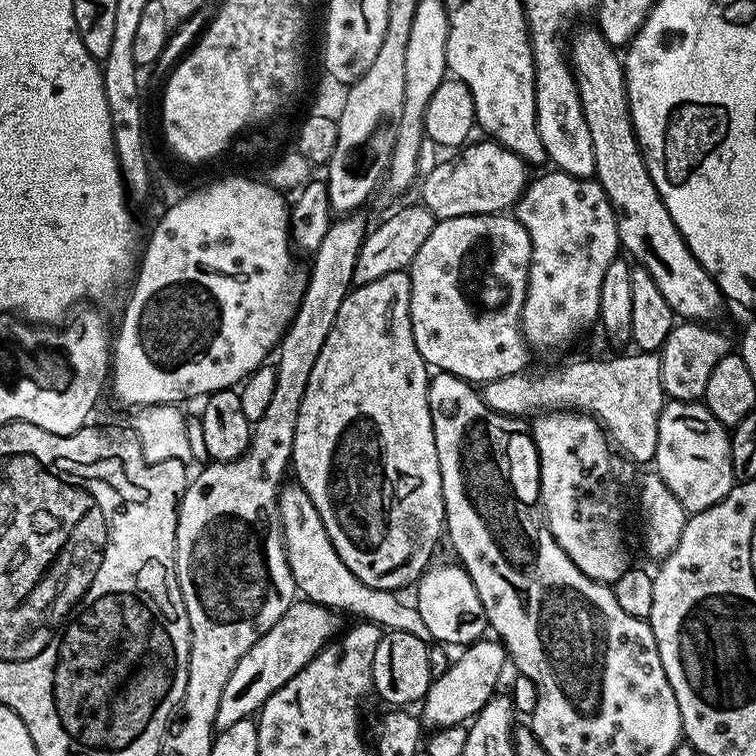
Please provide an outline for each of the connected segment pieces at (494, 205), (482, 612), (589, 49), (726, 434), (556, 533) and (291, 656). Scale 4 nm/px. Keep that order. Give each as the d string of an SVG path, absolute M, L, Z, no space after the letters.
M484 138L481 141L481 144L469 143L461 147L453 155L457 155L453 160L444 160L441 164L434 165L428 173L423 173L418 184L418 200L432 211L437 220L449 220L459 216L504 214L524 193L530 180L529 165L525 164L522 158L518 158L518 154L506 150L495 140Z
M433 563L416 581L414 605L426 622L433 641L445 646L453 646L452 644L467 646L475 644L485 635L488 619L486 610L482 606L482 598L478 598L478 590L474 590L470 574L459 563L451 563Z
M577 27L571 33L572 45L567 45L566 55L578 86L582 114L586 114L586 126L590 126L590 142L594 142L595 179L599 180L616 212L623 251L628 251L627 255L644 268L650 278L654 278L658 290L662 290L662 298L666 298L677 317L701 322L715 321L712 319L726 304L725 297L713 282L712 273L705 270L688 249L684 235L678 230L674 218L670 218L670 210L666 210L650 178L640 144L636 141L636 132L632 129L621 57L617 49L606 42L599 27L591 27Z
M668 400L658 418L658 450L654 461L656 475L670 486L670 494L682 502L685 513L701 512L714 506L726 495L734 483L730 466L730 432L710 414L710 410L694 400Z
M548 410L532 422L530 435L540 455L540 504L546 527L582 574L611 585L633 563L624 537L624 503L628 487L634 484L634 465L613 447L591 414Z
M305 598L297 599L254 646L234 666L234 674L230 674L230 682L222 690L222 702L218 702L216 715L217 729L234 726L234 722L259 713L260 707L298 670L302 670L320 651L336 639L341 631L341 617L331 608L316 604Z

